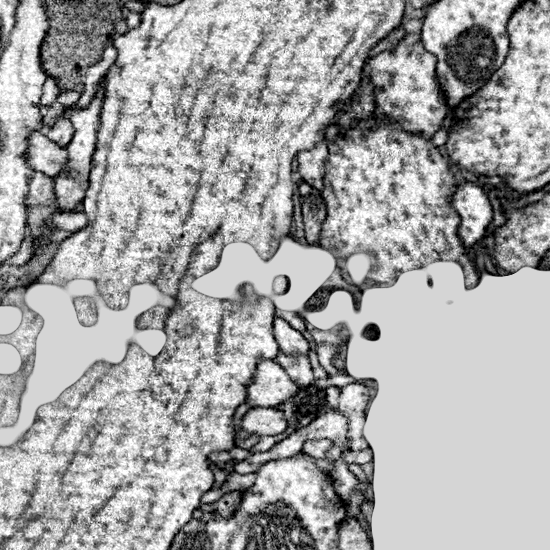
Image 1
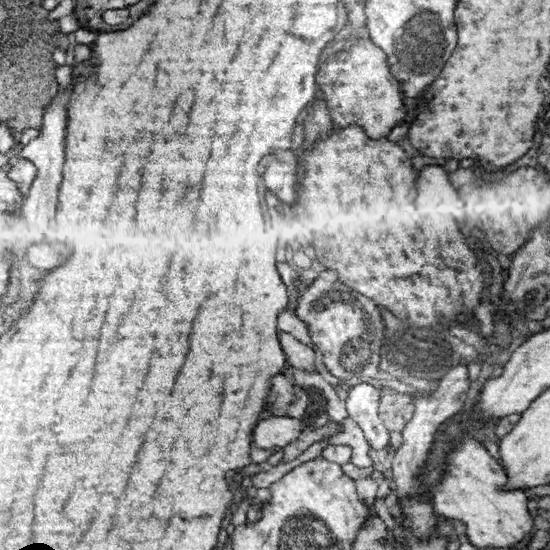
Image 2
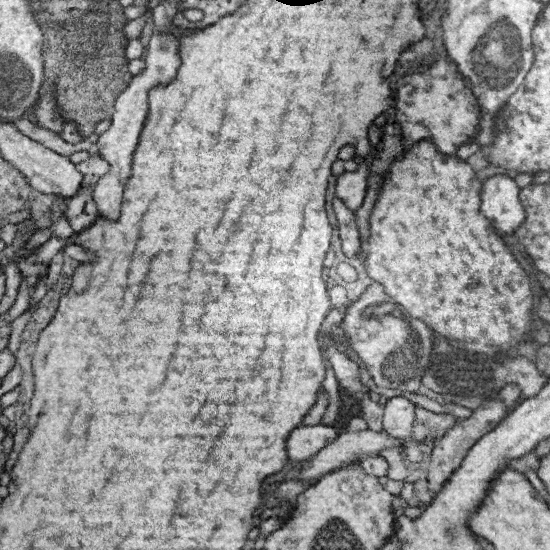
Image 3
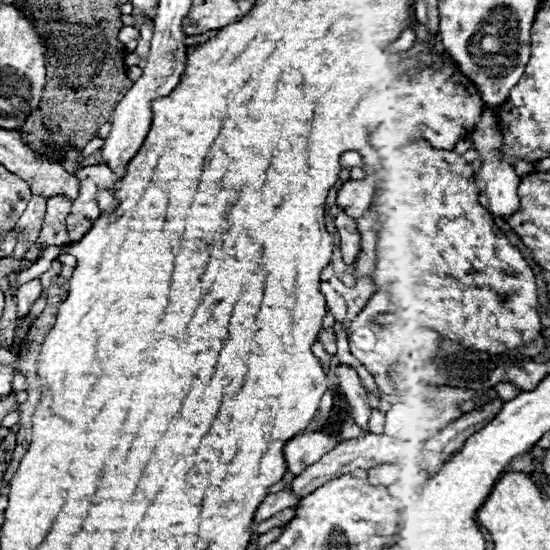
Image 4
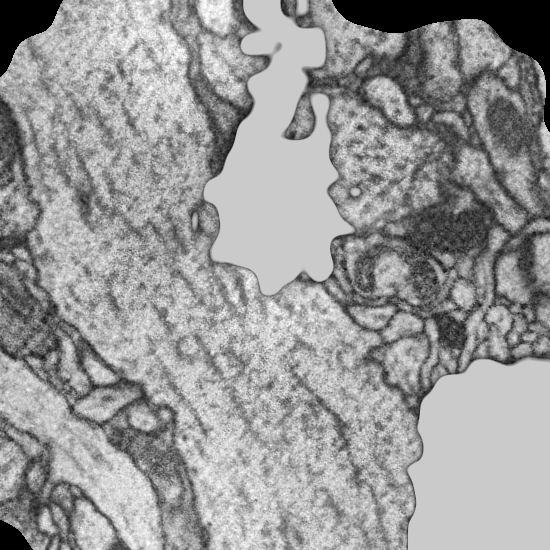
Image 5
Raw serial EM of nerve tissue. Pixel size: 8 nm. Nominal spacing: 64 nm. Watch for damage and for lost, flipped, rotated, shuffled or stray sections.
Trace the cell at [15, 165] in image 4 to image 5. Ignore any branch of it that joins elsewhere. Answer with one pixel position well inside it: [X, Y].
[102, 404]

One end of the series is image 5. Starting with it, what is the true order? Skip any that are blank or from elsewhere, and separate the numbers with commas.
5, 1, 2, 3, 4

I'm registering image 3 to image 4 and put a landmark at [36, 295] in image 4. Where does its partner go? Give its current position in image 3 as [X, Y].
[35, 287]

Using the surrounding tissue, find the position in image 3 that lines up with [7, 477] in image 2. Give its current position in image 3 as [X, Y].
[41, 469]

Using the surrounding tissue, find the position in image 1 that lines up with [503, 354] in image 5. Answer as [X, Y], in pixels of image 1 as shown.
[330, 461]

